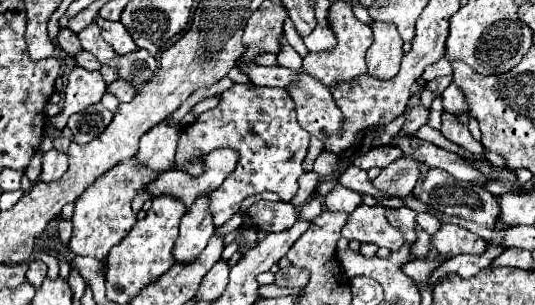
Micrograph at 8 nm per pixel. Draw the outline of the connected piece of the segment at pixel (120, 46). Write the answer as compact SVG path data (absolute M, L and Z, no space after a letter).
M96 17L96 23L100 23L102 37L112 45L116 55L126 55L126 53L132 53L132 51L138 49L122 23L118 23L118 21L116 23L106 23L106 19L100 19L100 17Z

